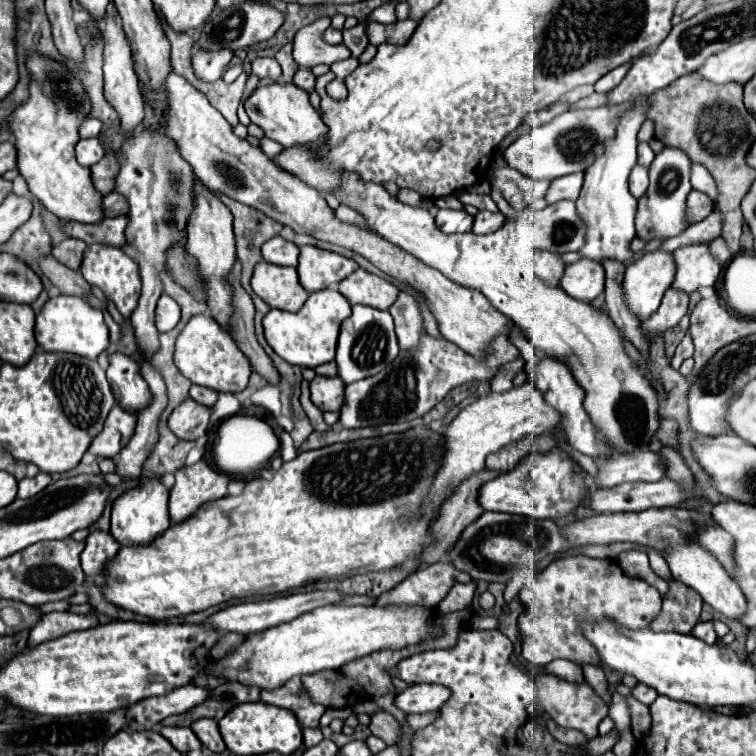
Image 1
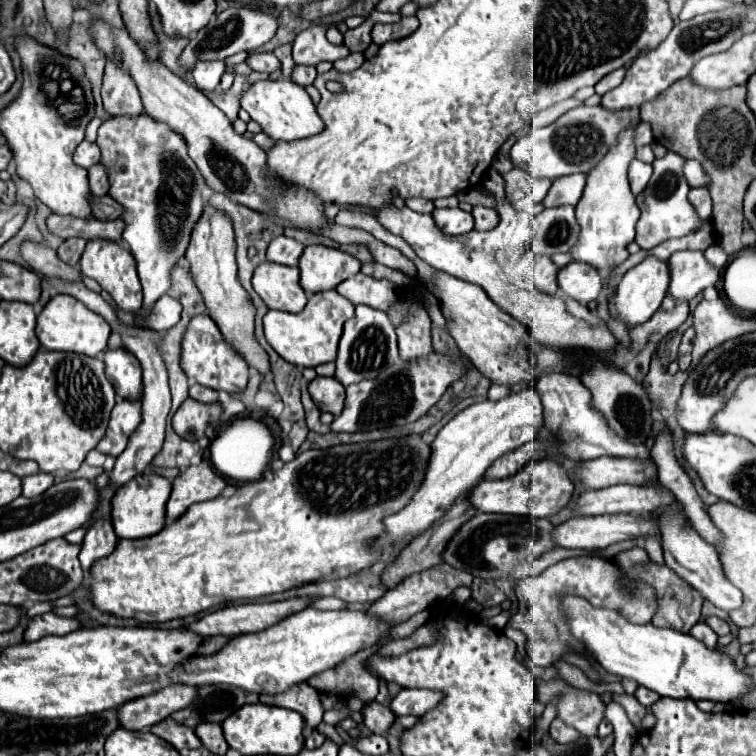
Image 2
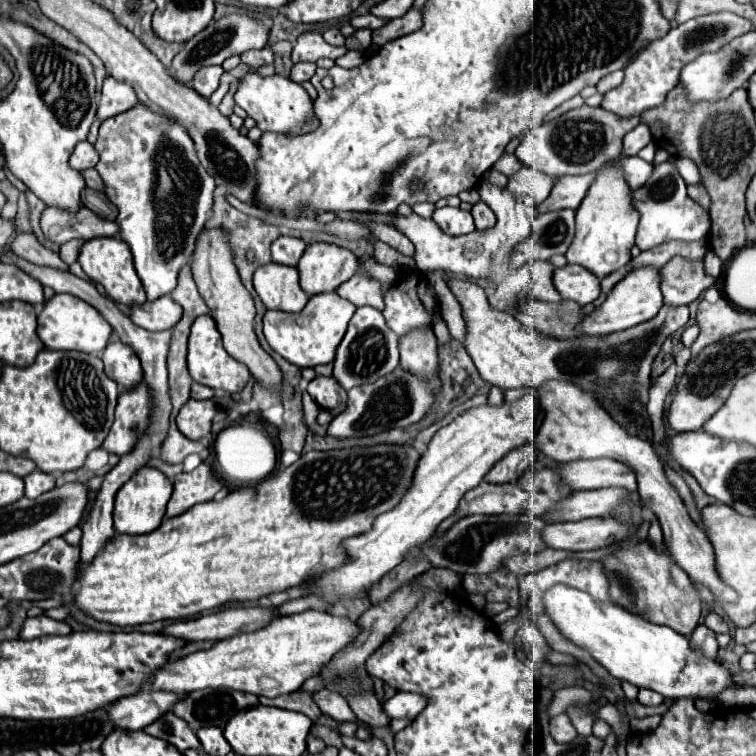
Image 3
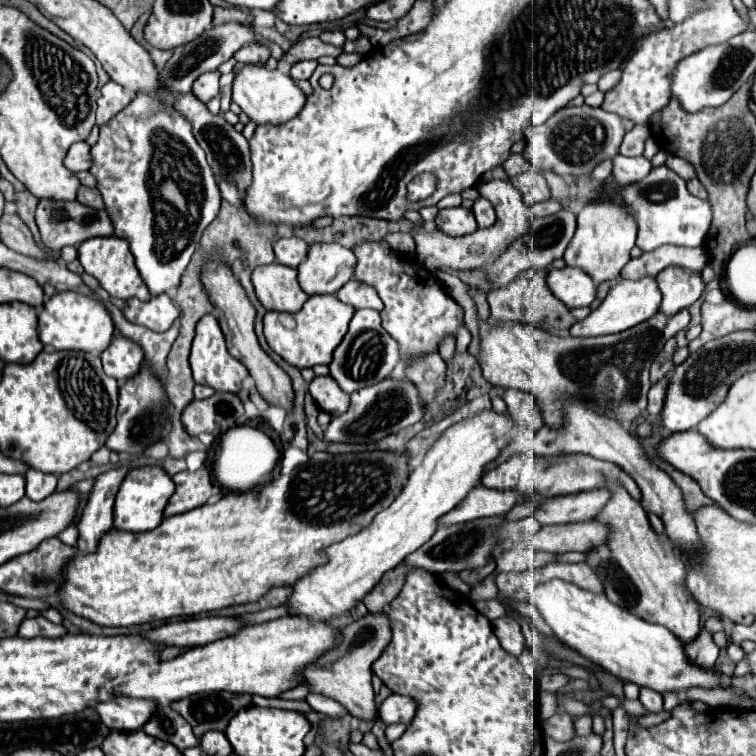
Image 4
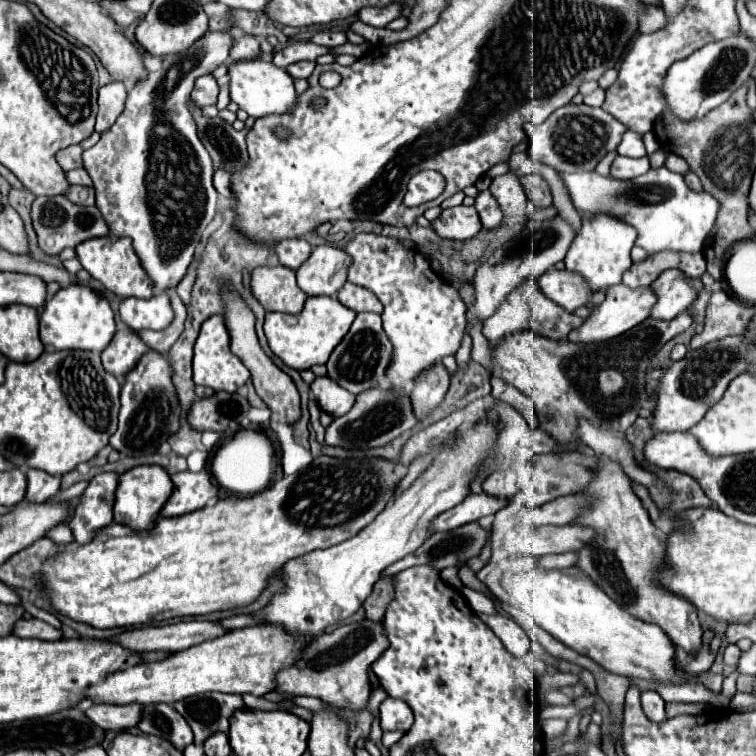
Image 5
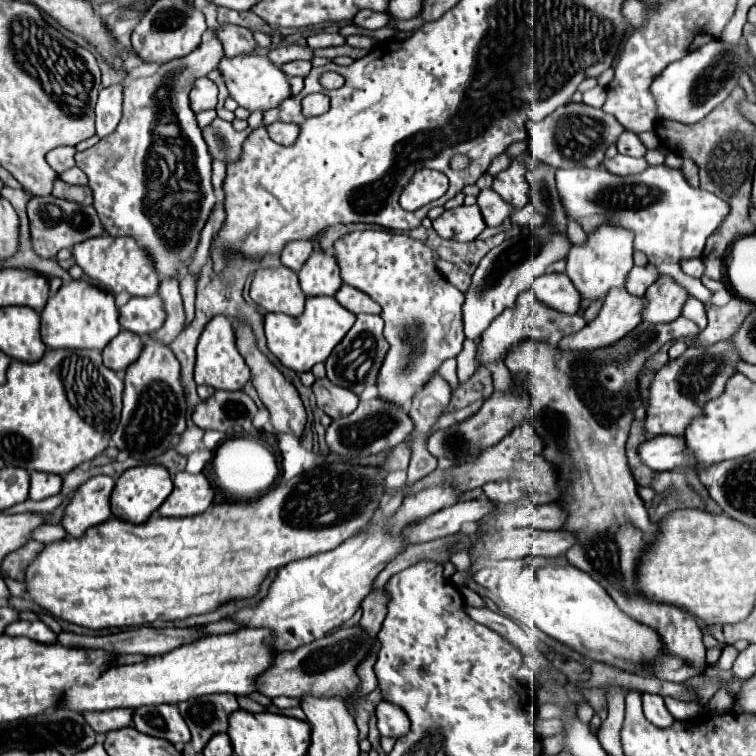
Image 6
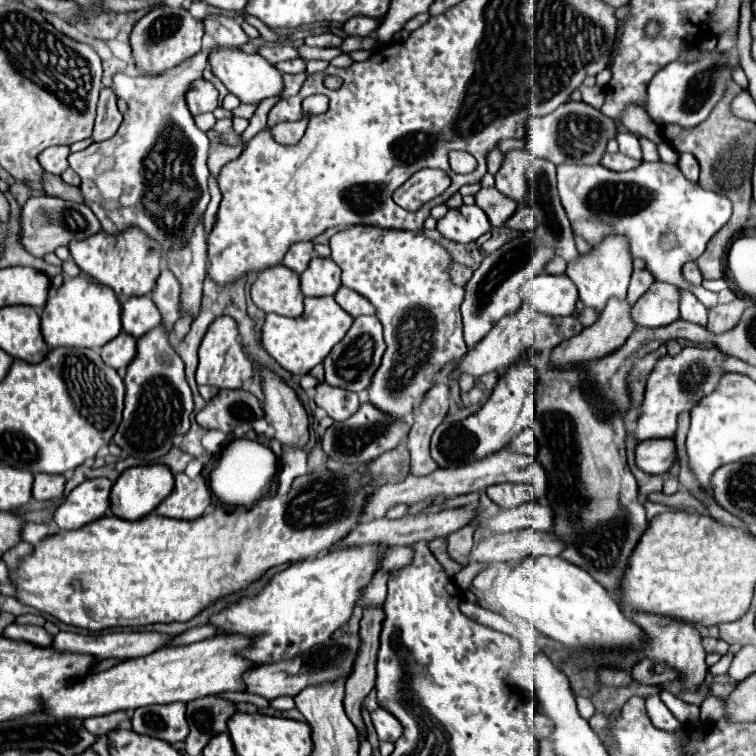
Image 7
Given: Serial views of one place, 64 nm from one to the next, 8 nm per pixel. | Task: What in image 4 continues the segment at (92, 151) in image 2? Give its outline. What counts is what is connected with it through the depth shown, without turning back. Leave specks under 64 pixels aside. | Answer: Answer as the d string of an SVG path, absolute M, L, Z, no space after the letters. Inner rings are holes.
M76 142L70 146L70 150L64 156L64 166L72 172L88 170L90 168L90 146L86 142Z

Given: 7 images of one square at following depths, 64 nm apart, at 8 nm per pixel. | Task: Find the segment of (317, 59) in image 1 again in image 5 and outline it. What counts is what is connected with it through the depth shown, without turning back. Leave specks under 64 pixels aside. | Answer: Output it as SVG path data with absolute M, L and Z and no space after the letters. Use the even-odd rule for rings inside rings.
M294 42L290 46L276 50L272 62L280 68L286 68L288 64L294 64L294 62L300 62L300 60L316 60L318 56L322 56L326 52L328 52L328 48L316 46L312 42Z

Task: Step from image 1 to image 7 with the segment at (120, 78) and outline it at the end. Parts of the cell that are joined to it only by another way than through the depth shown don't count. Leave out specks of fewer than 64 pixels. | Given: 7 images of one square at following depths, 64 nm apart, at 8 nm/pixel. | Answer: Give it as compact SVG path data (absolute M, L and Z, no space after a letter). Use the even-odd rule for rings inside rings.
M102 88L100 100L98 100L96 126L94 126L94 132L90 138L94 142L108 140L110 136L114 136L114 132L120 128L120 124L122 124L122 114L118 112L118 106L116 106L116 94L112 88Z

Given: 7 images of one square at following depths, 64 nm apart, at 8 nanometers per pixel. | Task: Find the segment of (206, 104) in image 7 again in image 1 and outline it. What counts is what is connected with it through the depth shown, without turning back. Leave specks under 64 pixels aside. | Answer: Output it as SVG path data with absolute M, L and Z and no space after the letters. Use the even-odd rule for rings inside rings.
M200 50L196 56L192 56L192 68L198 80L212 84L218 78L222 78L226 66L232 60L232 52L230 50L222 50L222 52L206 52Z

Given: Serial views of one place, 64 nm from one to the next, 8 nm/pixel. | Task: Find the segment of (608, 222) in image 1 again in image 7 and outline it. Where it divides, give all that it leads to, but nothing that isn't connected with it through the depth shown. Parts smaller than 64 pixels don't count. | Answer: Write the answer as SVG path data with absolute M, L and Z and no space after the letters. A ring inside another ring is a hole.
M608 236L600 246L592 248L590 254L580 256L574 264L570 264L566 274L576 284L578 292L580 292L580 300L586 308L594 308L596 312L602 312L610 298L624 300L628 282L630 282L630 274L632 274L632 256L628 252L626 238Z

